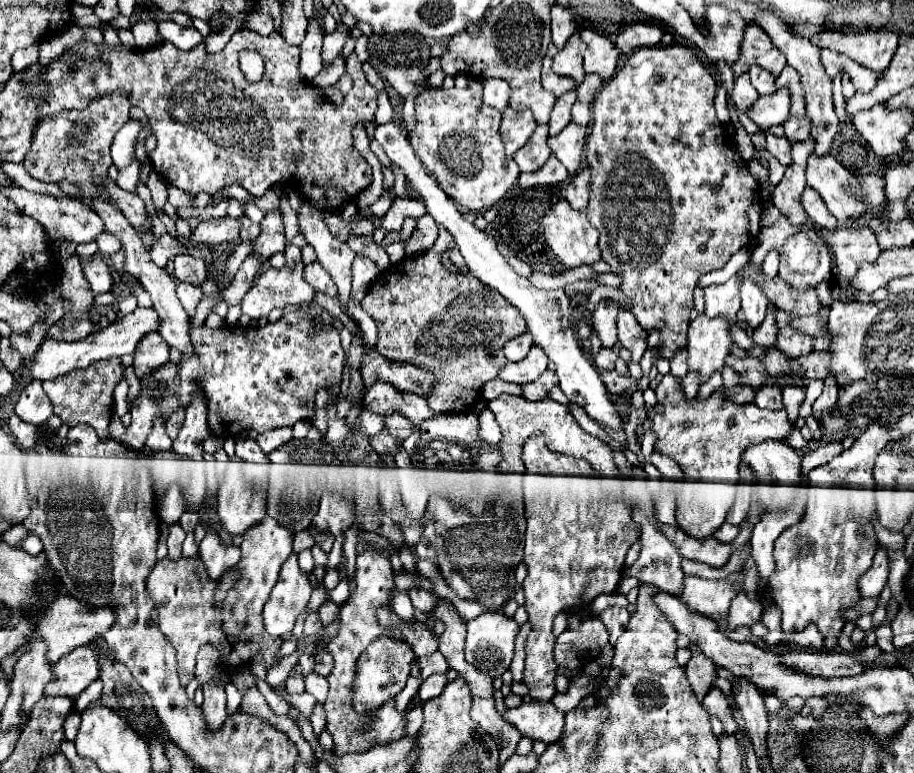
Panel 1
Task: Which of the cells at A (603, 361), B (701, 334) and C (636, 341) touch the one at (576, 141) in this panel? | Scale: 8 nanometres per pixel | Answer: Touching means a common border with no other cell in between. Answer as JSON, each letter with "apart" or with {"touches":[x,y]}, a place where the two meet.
{"A":"apart","B":"apart","C":"apart"}

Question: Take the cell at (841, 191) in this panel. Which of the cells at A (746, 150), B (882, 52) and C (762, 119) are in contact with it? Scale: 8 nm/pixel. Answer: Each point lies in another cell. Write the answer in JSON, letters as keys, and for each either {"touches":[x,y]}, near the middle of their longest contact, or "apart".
{"A":"apart","B":"apart","C":"apart"}

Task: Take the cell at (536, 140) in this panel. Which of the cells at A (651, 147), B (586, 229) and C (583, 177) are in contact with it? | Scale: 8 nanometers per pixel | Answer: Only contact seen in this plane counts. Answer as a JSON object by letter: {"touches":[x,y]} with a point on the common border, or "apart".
{"A":"apart","B":"apart","C":"apart"}

